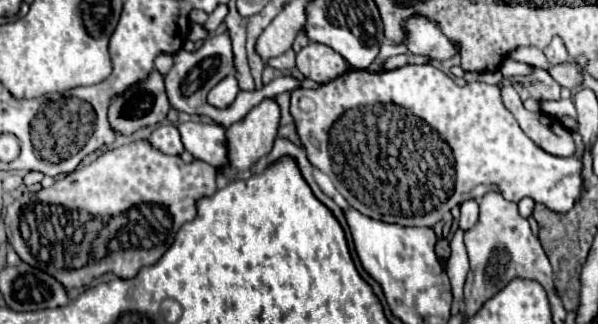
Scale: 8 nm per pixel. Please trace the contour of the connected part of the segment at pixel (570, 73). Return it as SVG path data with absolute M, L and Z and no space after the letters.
M574 63L554 65L554 67L550 67L550 75L552 75L562 87L568 87L568 89L576 87L576 85L582 81L582 77L580 77L580 67L574 65Z

